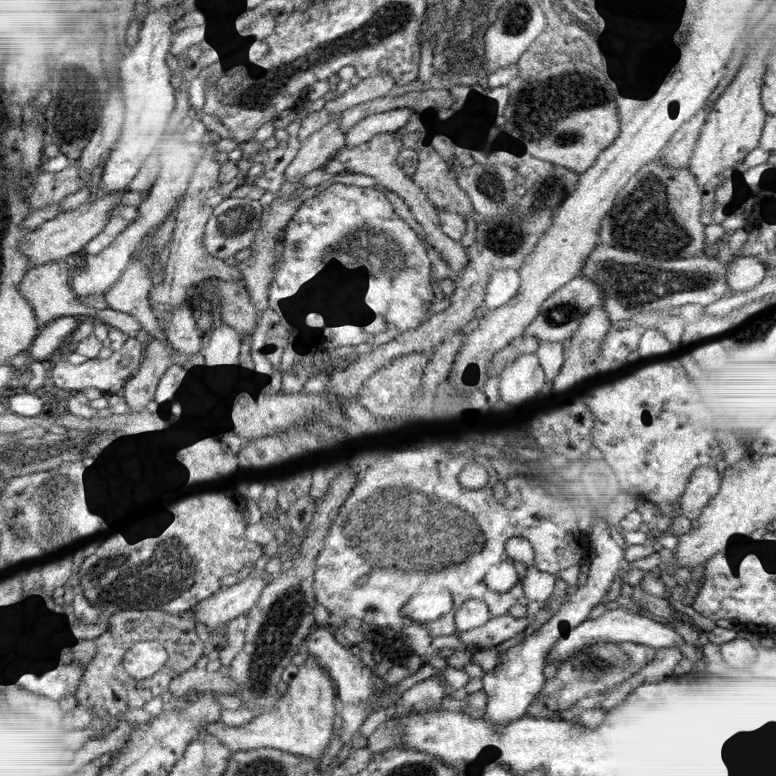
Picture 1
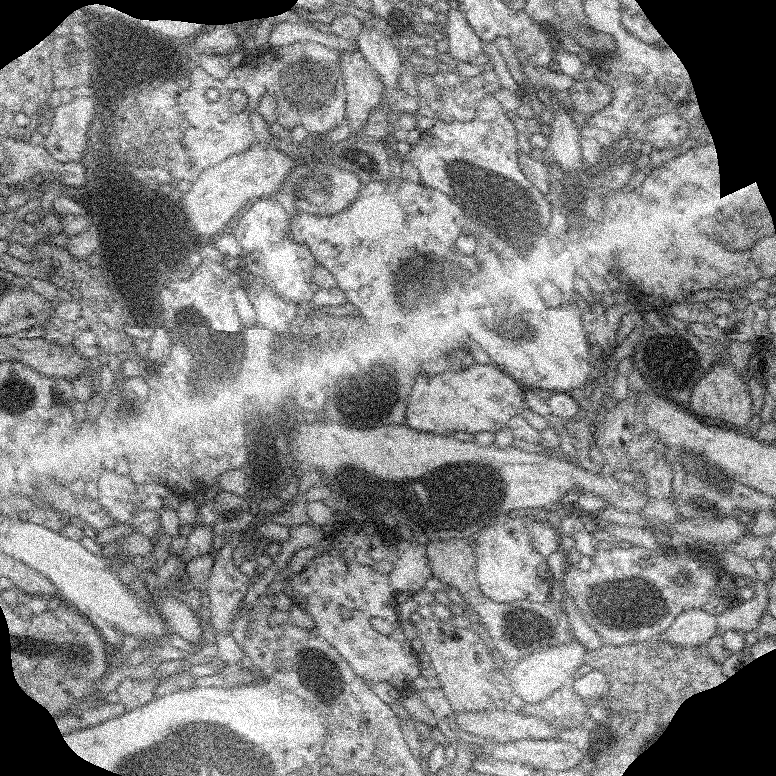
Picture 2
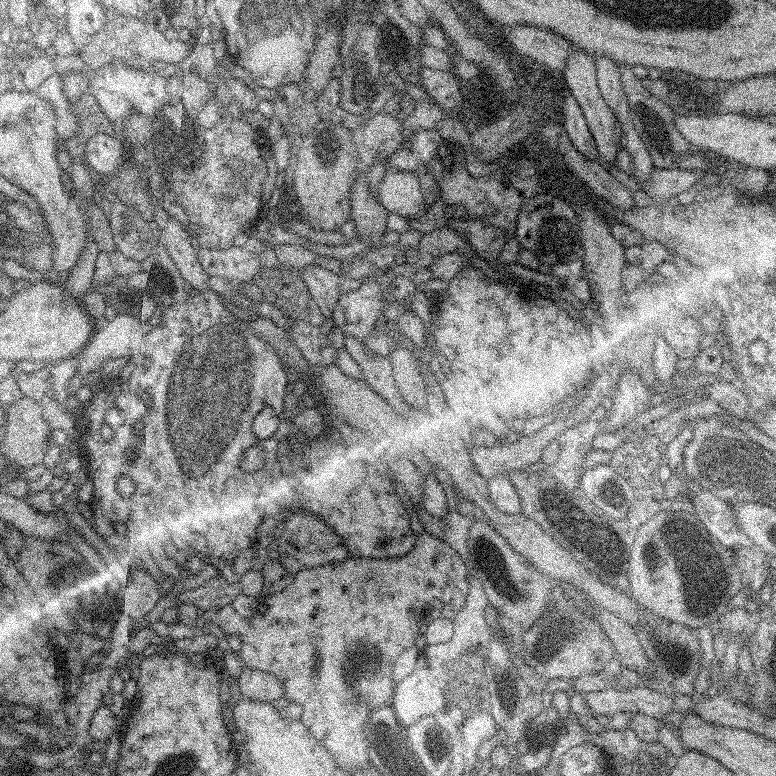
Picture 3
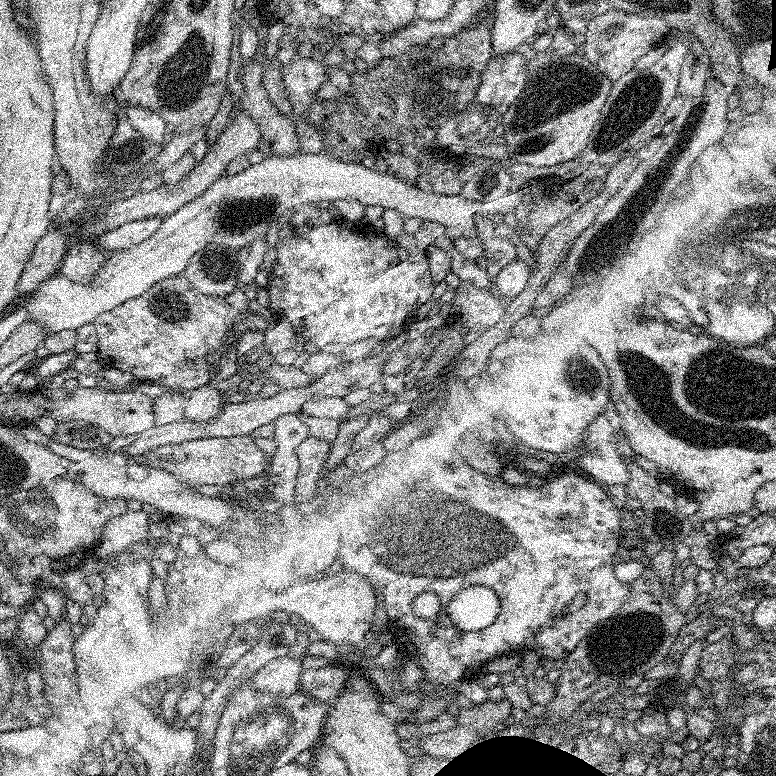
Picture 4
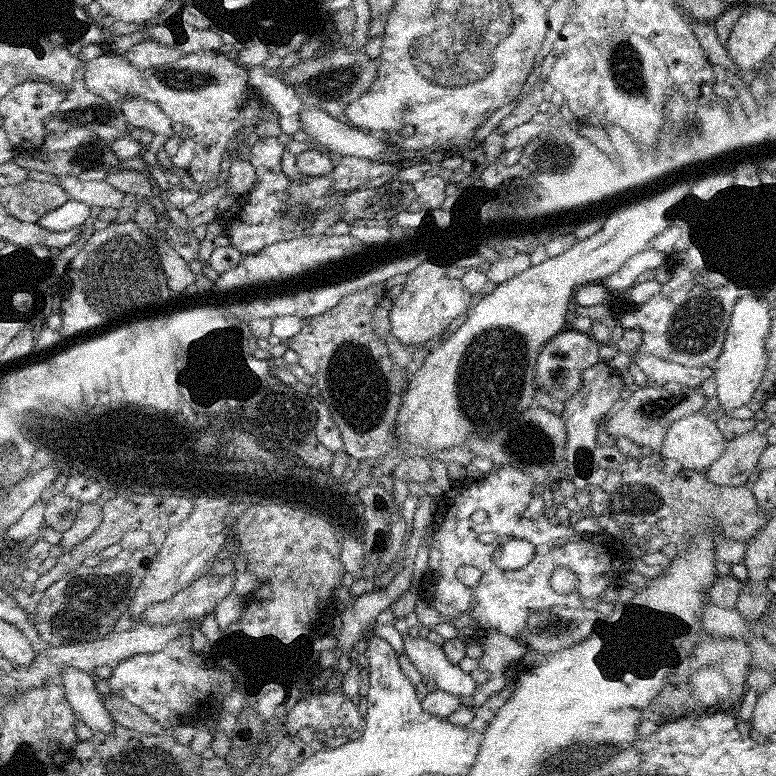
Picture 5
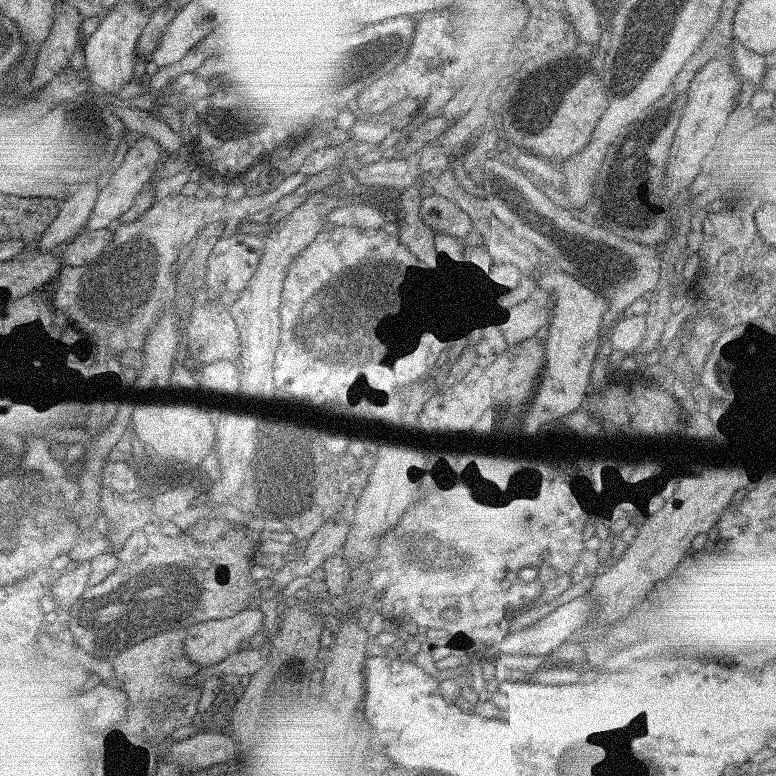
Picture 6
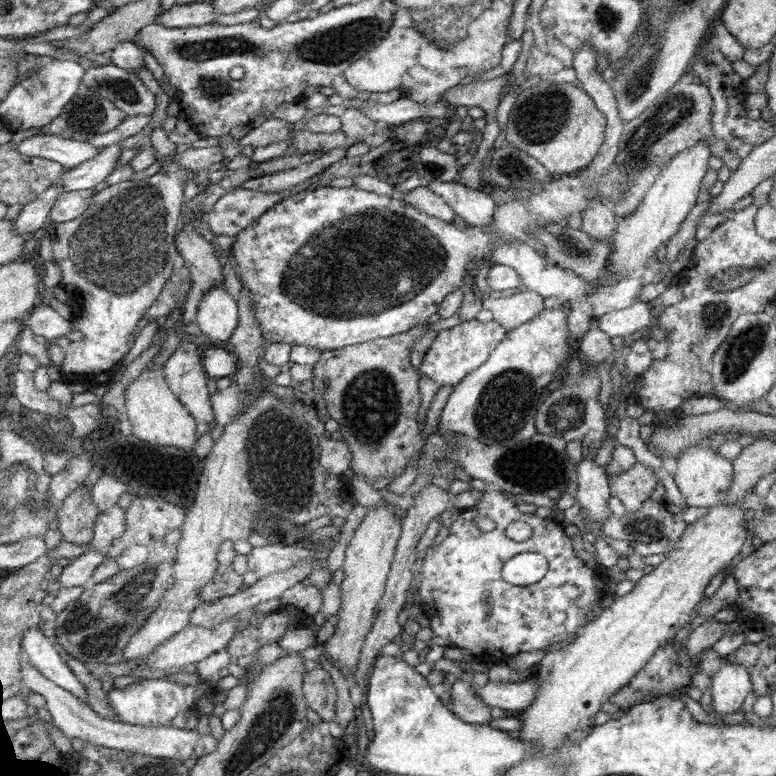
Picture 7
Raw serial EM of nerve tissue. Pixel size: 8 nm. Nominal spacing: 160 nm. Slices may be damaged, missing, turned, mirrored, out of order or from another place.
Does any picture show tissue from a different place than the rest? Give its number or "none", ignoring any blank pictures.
none

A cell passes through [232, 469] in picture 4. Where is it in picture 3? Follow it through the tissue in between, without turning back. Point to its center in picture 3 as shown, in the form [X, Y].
[327, 165]

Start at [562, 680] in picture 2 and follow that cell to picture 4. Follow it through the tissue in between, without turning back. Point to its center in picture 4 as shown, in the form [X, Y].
[772, 496]

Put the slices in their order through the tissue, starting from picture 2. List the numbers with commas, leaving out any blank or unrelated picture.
2, 5, 7, 6, 1, 3, 4

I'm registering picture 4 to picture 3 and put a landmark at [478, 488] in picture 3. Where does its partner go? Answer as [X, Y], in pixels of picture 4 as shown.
[501, 296]

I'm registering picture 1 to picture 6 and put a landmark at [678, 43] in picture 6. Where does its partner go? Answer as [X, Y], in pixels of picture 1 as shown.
[691, 89]

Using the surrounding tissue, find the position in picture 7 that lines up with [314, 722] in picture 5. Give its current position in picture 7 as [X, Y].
[311, 722]

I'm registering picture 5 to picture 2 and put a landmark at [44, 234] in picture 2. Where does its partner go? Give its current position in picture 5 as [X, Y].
[59, 529]

